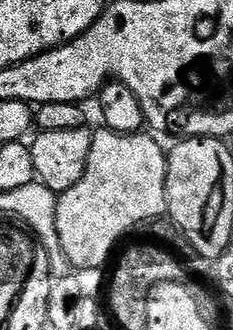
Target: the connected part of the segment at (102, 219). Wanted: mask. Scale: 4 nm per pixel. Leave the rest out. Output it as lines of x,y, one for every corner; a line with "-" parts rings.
101,127
94,132
91,156
87,158
87,171
83,171
83,179
79,179
79,183
75,183
71,191
60,194
57,199
59,241
63,243
65,257
68,258
70,266
78,265
81,269
99,268
109,256
114,256
113,248
116,247
117,240
128,229
166,212
167,153
164,148
161,150
161,145
156,140
160,141
145,131
116,133

